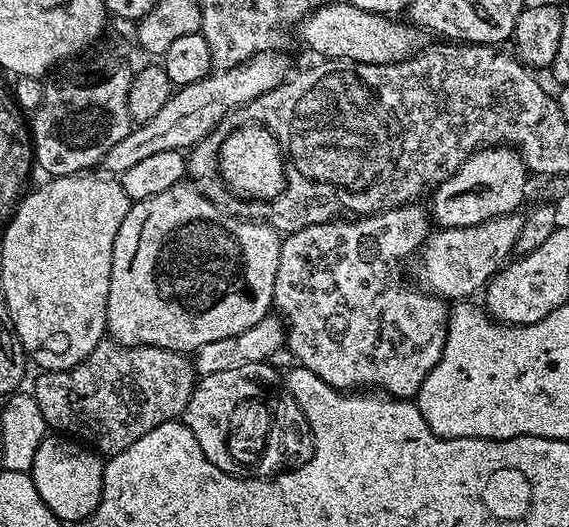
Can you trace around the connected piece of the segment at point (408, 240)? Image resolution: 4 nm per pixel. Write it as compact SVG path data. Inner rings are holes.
M408 204L406 206L393 206L382 209L380 214L366 214L364 216L341 216L332 222L315 224L303 228L294 234L284 235L281 239L281 251L279 252L279 272L275 272L275 292L273 293L273 305L276 313L283 319L287 333L285 335L285 346L287 350L297 357L300 365L306 366L319 380L331 384L337 390L346 392L357 392L362 388L372 388L377 392L384 392L390 398L403 398L406 400L416 399L423 380L439 364L443 356L445 342L449 339L449 306L446 299L437 297L436 294L426 292L424 289L412 290L409 286L401 286L397 279L397 265L404 258L409 258L420 251L425 237L431 232L431 218L421 204Z

